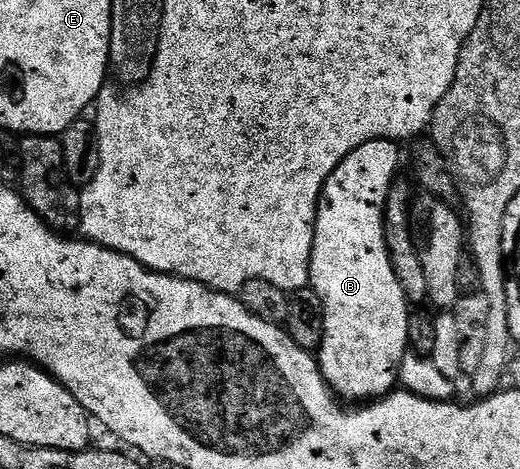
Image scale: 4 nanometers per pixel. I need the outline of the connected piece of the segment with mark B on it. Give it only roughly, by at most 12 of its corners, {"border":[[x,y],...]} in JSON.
{"border":[[398,146],[324,179],[309,286],[317,369],[351,404],[396,385],[409,346],[384,206]]}

